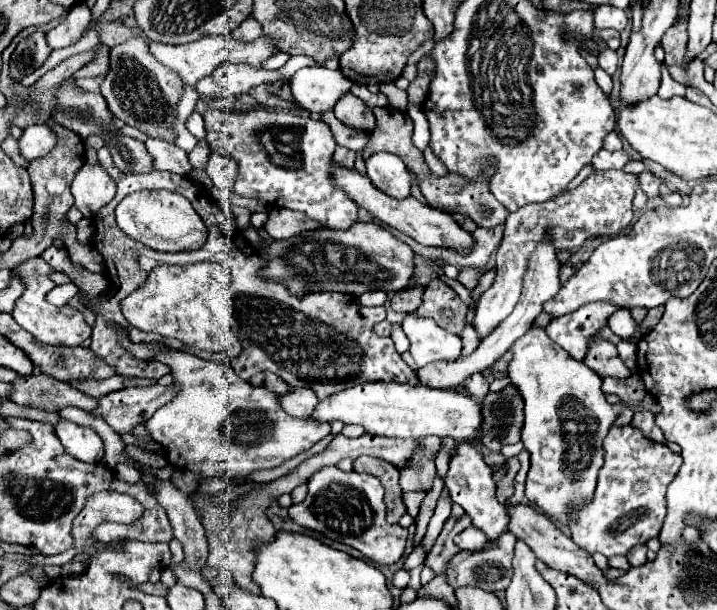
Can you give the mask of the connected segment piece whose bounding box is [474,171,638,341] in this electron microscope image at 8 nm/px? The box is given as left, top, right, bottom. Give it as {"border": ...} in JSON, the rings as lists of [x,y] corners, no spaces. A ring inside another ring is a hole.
{"border":[[[596,171],[588,175],[582,185],[574,191],[568,191],[556,199],[544,203],[530,203],[520,211],[514,211],[506,219],[504,239],[496,253],[496,281],[494,285],[480,297],[476,305],[474,327],[478,339],[488,337],[516,307],[522,291],[522,277],[528,265],[528,255],[536,249],[536,243],[544,237],[544,233],[552,235],[554,247],[562,249],[578,249],[586,239],[594,235],[612,235],[624,231],[632,221],[632,199],[636,191],[638,179],[636,175],[628,175],[624,171]]]}

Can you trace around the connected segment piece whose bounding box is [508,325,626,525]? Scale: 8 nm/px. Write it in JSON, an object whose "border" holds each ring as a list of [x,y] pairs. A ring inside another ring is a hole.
{"border":[[[530,327],[524,337],[520,337],[512,347],[512,359],[508,363],[508,375],[516,385],[518,393],[524,399],[526,421],[522,427],[522,443],[530,451],[530,471],[526,477],[526,497],[534,505],[546,511],[546,515],[560,519],[568,525],[566,511],[570,507],[580,507],[584,499],[592,497],[596,489],[596,477],[602,467],[602,441],[612,427],[614,419],[626,409],[622,403],[610,405],[600,389],[600,375],[596,375],[590,367],[580,361],[574,361],[566,355],[566,351],[556,345],[544,331],[544,327]]]}

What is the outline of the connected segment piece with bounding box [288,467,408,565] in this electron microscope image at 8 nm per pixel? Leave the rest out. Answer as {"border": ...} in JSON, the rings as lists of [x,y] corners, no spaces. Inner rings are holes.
{"border":[[[324,467],[308,481],[308,495],[302,503],[292,505],[288,515],[294,523],[318,531],[328,539],[340,541],[364,553],[376,565],[394,565],[402,559],[408,529],[386,523],[384,487],[382,483],[366,473],[344,473],[338,467]]]}

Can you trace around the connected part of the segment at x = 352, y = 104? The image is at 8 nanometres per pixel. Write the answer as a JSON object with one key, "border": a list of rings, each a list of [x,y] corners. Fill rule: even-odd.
{"border":[[[344,95],[344,99],[340,99],[340,103],[336,105],[334,115],[348,127],[362,131],[362,133],[372,133],[374,129],[374,115],[372,111],[356,97],[356,95]]]}

